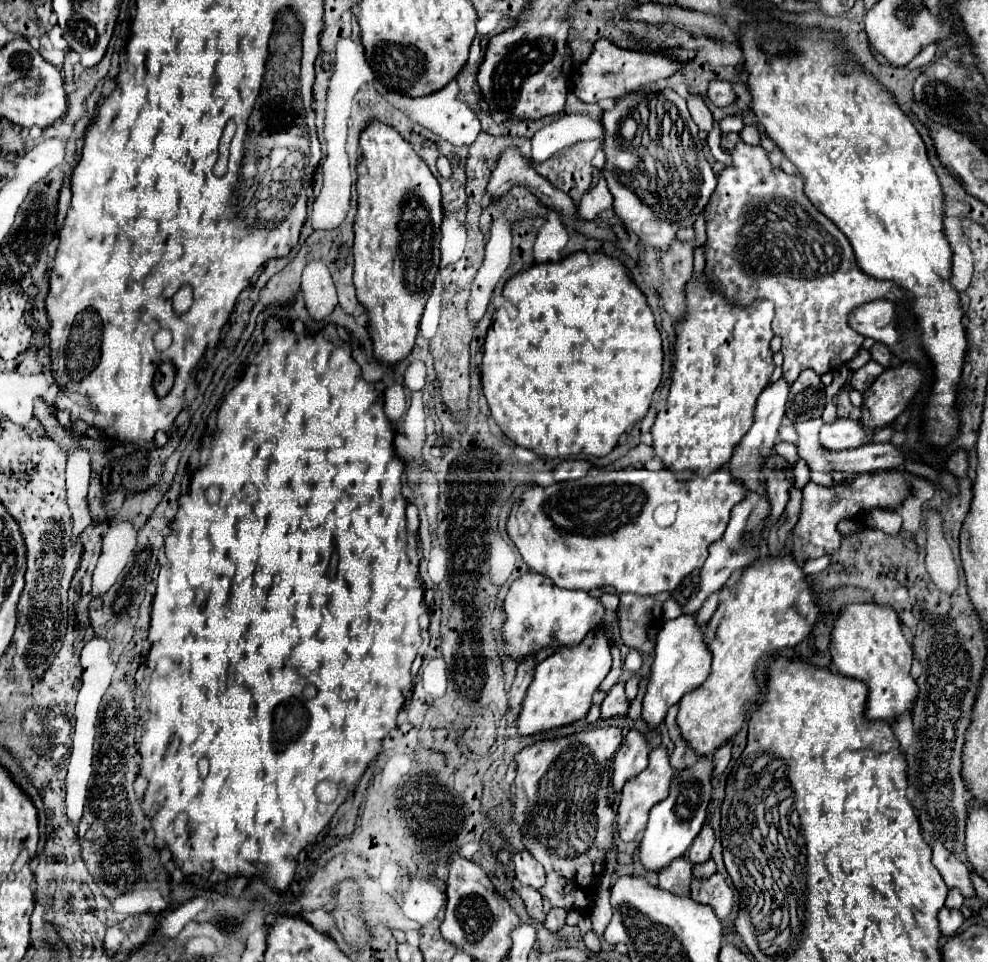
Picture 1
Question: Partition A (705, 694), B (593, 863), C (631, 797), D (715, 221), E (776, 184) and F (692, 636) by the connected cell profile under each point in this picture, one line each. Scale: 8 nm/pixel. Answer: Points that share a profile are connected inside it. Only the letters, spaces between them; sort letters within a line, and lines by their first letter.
A
B
C
D E
F

